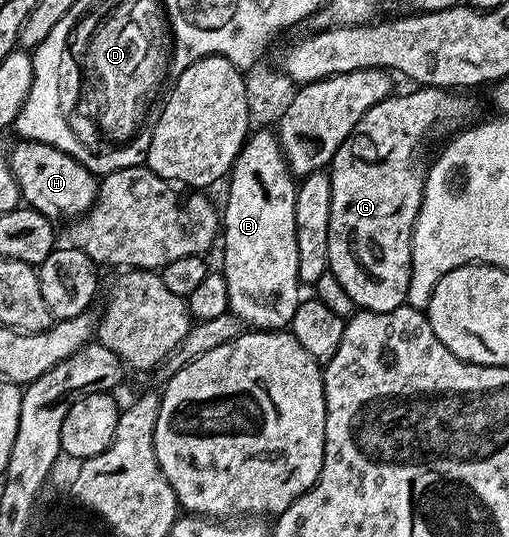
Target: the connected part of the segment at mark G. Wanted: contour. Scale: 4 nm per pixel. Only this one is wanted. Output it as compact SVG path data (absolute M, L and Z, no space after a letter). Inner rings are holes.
M420 87L412 89L409 95L399 95L393 93L387 99L382 100L378 105L374 105L358 121L358 125L342 141L338 153L334 153L330 164L330 174L332 177L332 200L330 201L330 261L328 270L331 278L336 278L336 283L348 294L348 299L352 303L357 303L357 308L374 313L390 313L394 309L405 306L408 302L408 290L410 289L410 273L412 272L412 230L416 224L416 218L420 212L420 202L424 196L424 176L426 174L426 159L424 163L424 142L435 133L436 127L452 127L455 123L460 123L468 115L468 103L463 99L463 94L452 89L441 89L439 87Z

